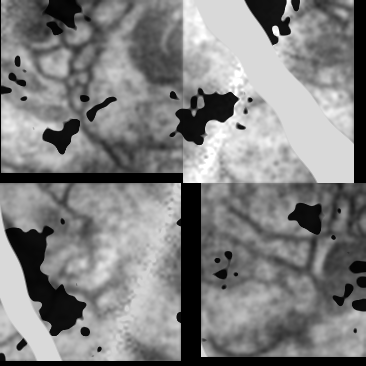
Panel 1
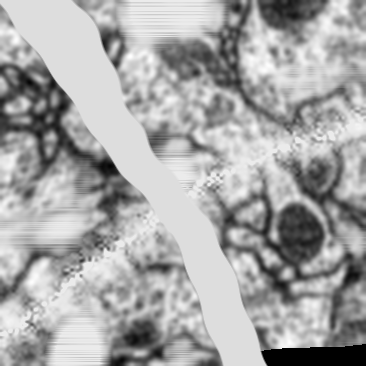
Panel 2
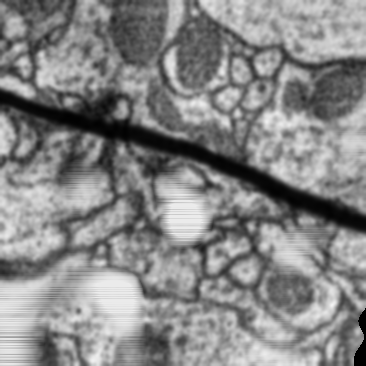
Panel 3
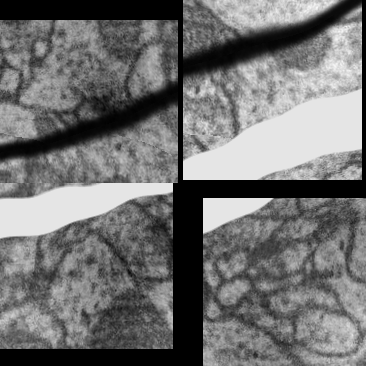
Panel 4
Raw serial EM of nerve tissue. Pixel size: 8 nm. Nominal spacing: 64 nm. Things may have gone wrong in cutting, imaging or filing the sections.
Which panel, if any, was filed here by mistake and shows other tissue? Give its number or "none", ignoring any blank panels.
none

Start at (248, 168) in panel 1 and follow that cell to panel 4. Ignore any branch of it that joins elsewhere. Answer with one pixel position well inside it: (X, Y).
(120, 333)

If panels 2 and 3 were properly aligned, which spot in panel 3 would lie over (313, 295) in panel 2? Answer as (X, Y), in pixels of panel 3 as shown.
(285, 359)

